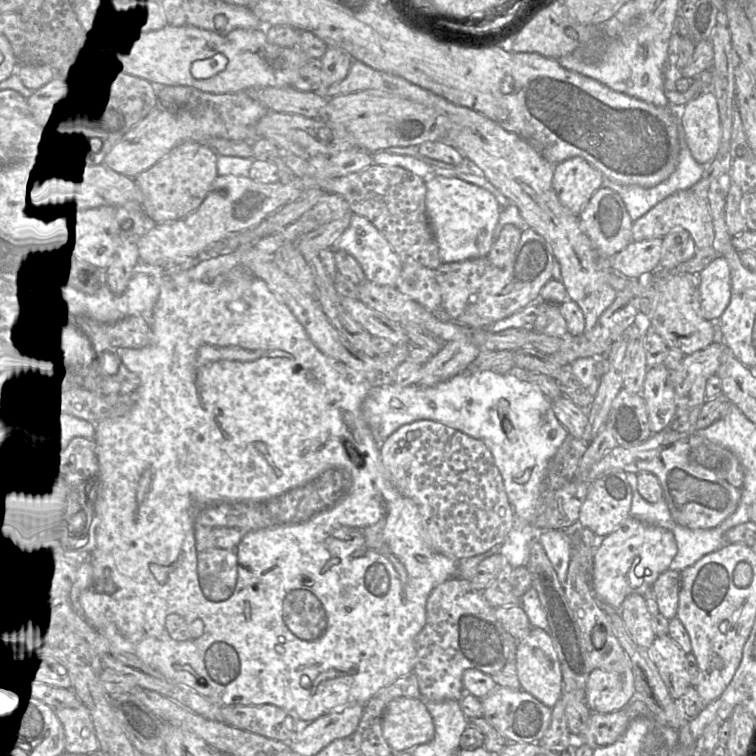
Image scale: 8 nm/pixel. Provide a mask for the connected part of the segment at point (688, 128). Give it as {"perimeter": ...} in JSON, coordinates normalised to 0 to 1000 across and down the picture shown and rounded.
{"perimeter":[[[930,120],[903,143],[889,143],[889,149],[903,167],[915,208],[927,218],[938,218],[950,204],[955,180],[946,126]]]}

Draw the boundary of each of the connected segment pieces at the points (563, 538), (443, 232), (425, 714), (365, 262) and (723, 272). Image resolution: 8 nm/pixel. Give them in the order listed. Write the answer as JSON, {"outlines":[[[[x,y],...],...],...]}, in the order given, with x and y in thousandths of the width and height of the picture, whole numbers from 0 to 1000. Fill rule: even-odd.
{"outlines":[[[[614,491],[571,512],[528,511],[517,507],[489,515],[479,533],[479,548],[499,586],[507,586],[532,562],[553,556],[579,557],[624,579],[636,582],[651,599],[680,681],[677,698],[661,721],[660,731],[669,738],[679,751],[688,749],[697,751],[702,718],[710,712],[745,775],[745,749],[739,747],[742,743],[751,743],[751,738],[755,737],[757,712],[766,709],[766,700],[724,701],[710,705],[705,697],[705,687],[717,673],[717,648],[728,610],[751,577],[751,570],[735,553],[730,530],[717,520],[709,508],[687,503],[672,493],[659,495],[651,491]],[[668,553],[677,562],[677,567],[672,571],[665,565]]],[[[570,231],[563,237],[563,282],[586,348],[644,340],[664,274],[643,250],[604,234]]],[[[558,923],[519,926],[508,939],[505,967],[520,995],[546,992],[569,981],[575,972],[571,948]]],[[[466,283],[462,299],[438,329],[454,331],[466,337],[478,352],[484,369],[499,377],[522,380],[530,364],[533,347],[511,315],[480,286]]],[[[951,339],[925,362],[926,410],[931,422],[950,427],[967,393],[966,356],[960,343]]]]}

